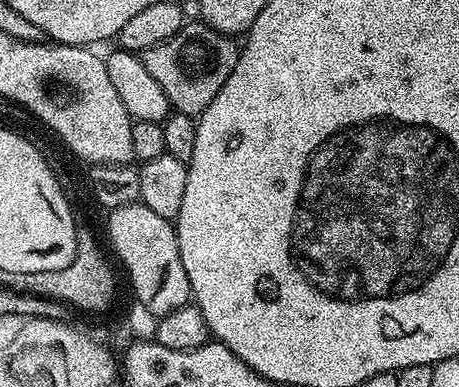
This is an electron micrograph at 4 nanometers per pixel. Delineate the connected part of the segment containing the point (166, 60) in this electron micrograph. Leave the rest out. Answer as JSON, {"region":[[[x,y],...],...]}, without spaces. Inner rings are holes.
{"region":[[[203,21],[195,22],[185,22],[178,33],[174,33],[174,37],[158,45],[150,45],[150,49],[142,53],[142,58],[146,73],[150,73],[150,77],[162,85],[162,93],[166,93],[169,104],[177,111],[199,117],[210,105],[210,101],[218,97],[222,85],[226,85],[241,48],[235,38],[215,31]]]}

